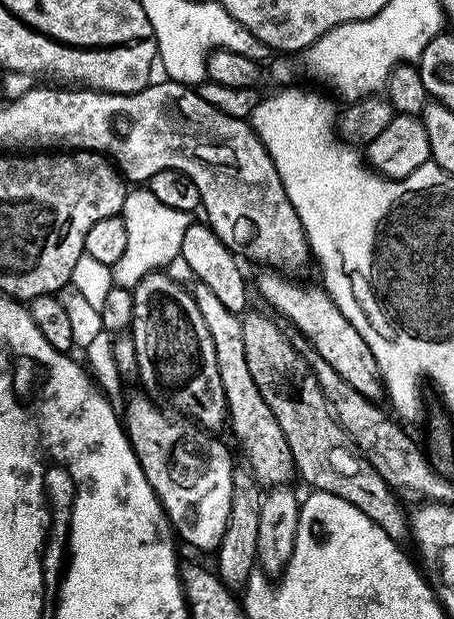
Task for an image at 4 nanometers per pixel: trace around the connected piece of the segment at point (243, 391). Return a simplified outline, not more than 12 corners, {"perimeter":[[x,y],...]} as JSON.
{"perimeter":[[196,283],[230,428],[265,488],[291,484],[286,433],[246,365],[241,316]]}

